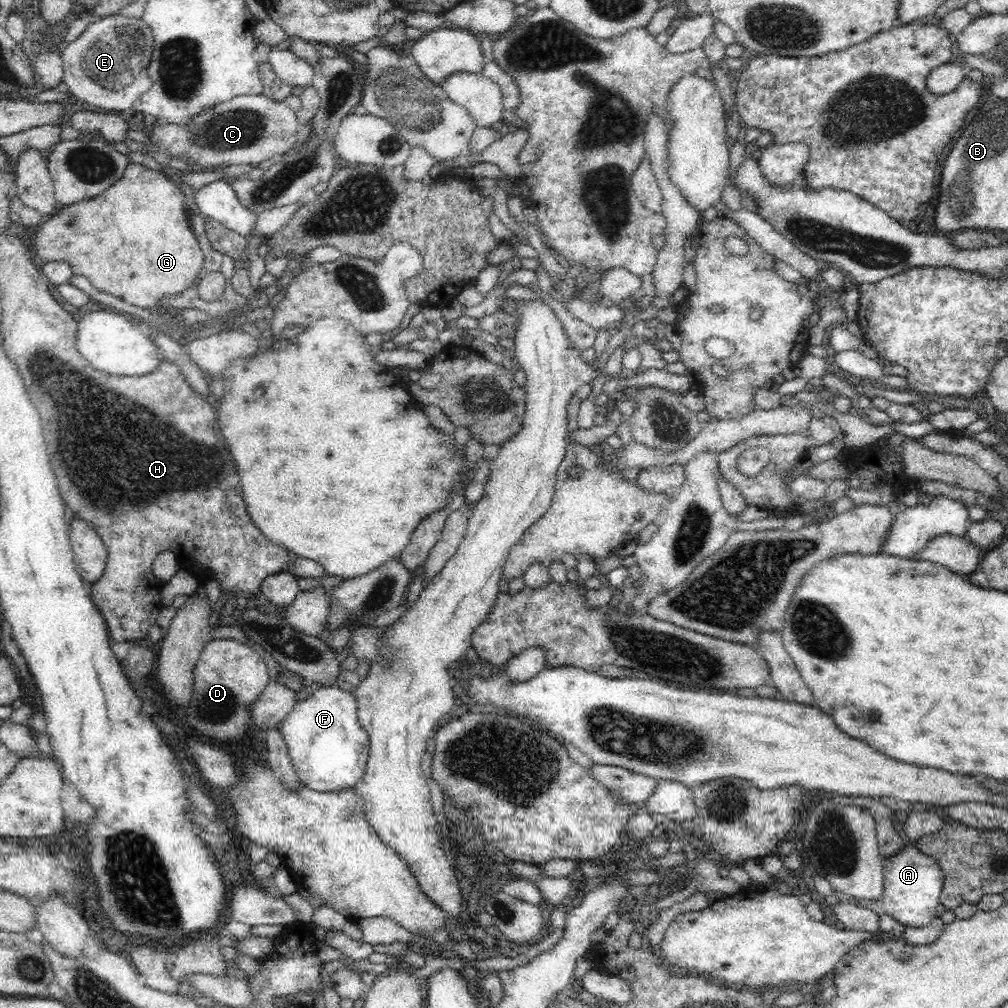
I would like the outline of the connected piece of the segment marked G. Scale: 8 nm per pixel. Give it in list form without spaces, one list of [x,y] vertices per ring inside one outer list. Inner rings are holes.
[[[130,163],[126,166],[124,174],[122,174],[120,180],[115,184],[112,184],[104,192],[100,192],[98,196],[92,196],[92,198],[84,198],[80,202],[74,202],[74,204],[59,206],[57,211],[54,212],[50,217],[46,217],[44,222],[40,223],[40,228],[35,235],[35,244],[32,248],[35,249],[36,254],[40,260],[46,260],[46,262],[62,262],[68,264],[69,268],[72,269],[72,274],[82,274],[86,276],[91,282],[92,286],[100,292],[106,292],[106,294],[112,294],[132,306],[138,306],[138,308],[146,308],[149,310],[164,310],[163,304],[168,302],[171,298],[178,296],[182,291],[191,287],[194,284],[194,280],[198,276],[200,269],[203,267],[205,258],[203,250],[201,249],[200,243],[198,242],[197,236],[192,232],[191,226],[189,225],[189,218],[191,217],[192,211],[187,205],[185,196],[186,191],[182,189],[183,186],[176,184],[176,179],[166,175],[163,171],[153,170],[146,165],[141,163]]]

